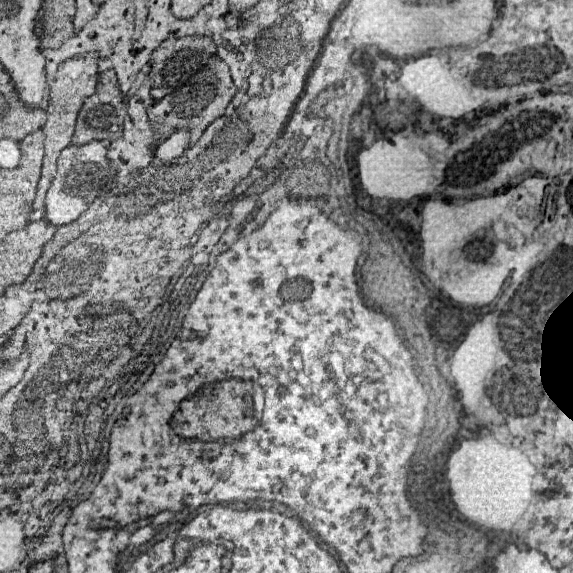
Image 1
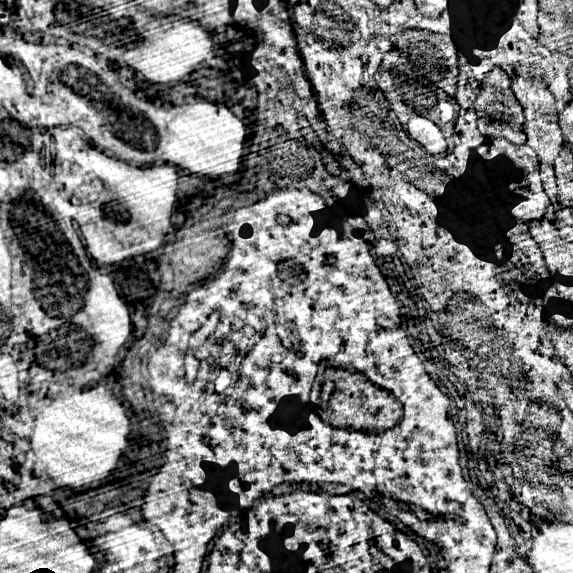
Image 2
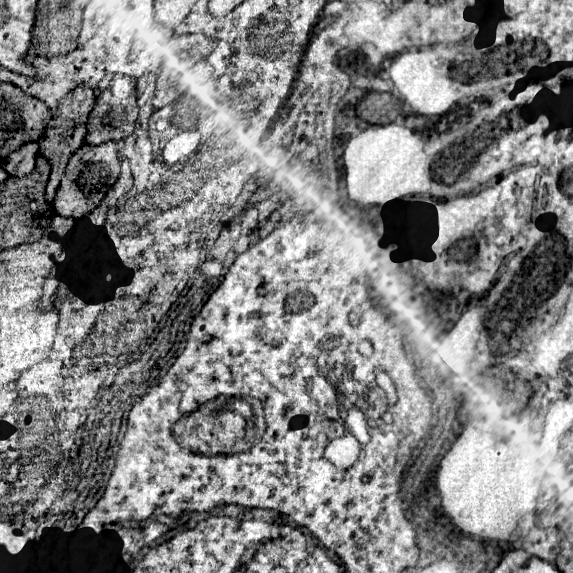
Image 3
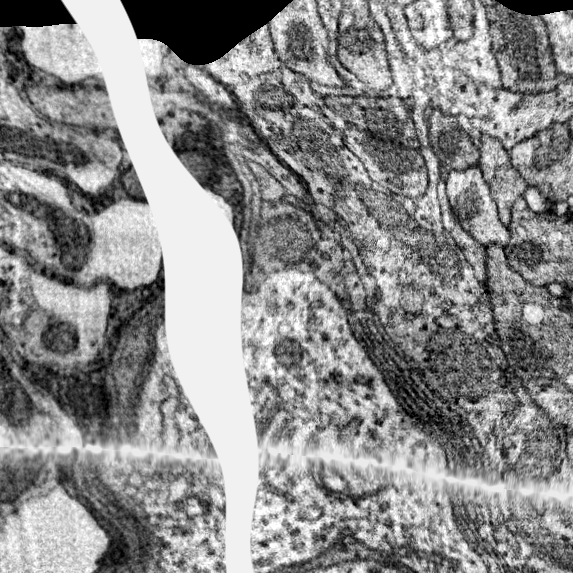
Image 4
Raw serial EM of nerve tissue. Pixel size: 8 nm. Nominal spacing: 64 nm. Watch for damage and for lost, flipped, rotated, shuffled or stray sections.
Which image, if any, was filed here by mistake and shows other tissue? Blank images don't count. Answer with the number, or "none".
none

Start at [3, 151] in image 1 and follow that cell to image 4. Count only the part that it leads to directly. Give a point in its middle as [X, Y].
[537, 205]

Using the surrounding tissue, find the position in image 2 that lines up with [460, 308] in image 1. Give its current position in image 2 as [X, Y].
[124, 269]

